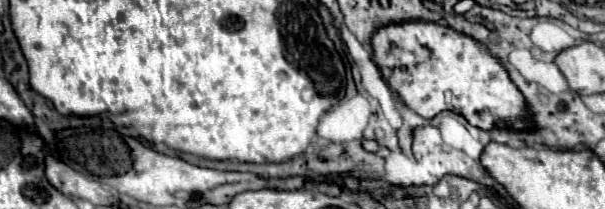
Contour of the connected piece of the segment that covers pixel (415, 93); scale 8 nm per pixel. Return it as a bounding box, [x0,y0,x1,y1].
[373,21,533,129]

